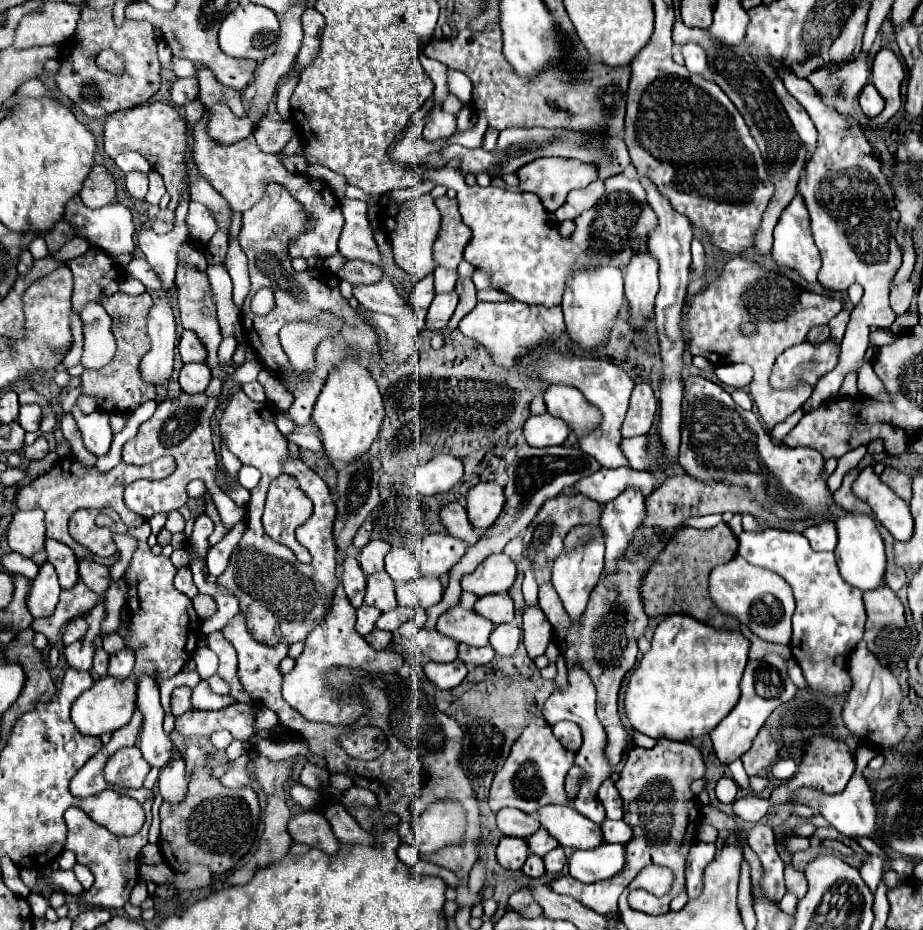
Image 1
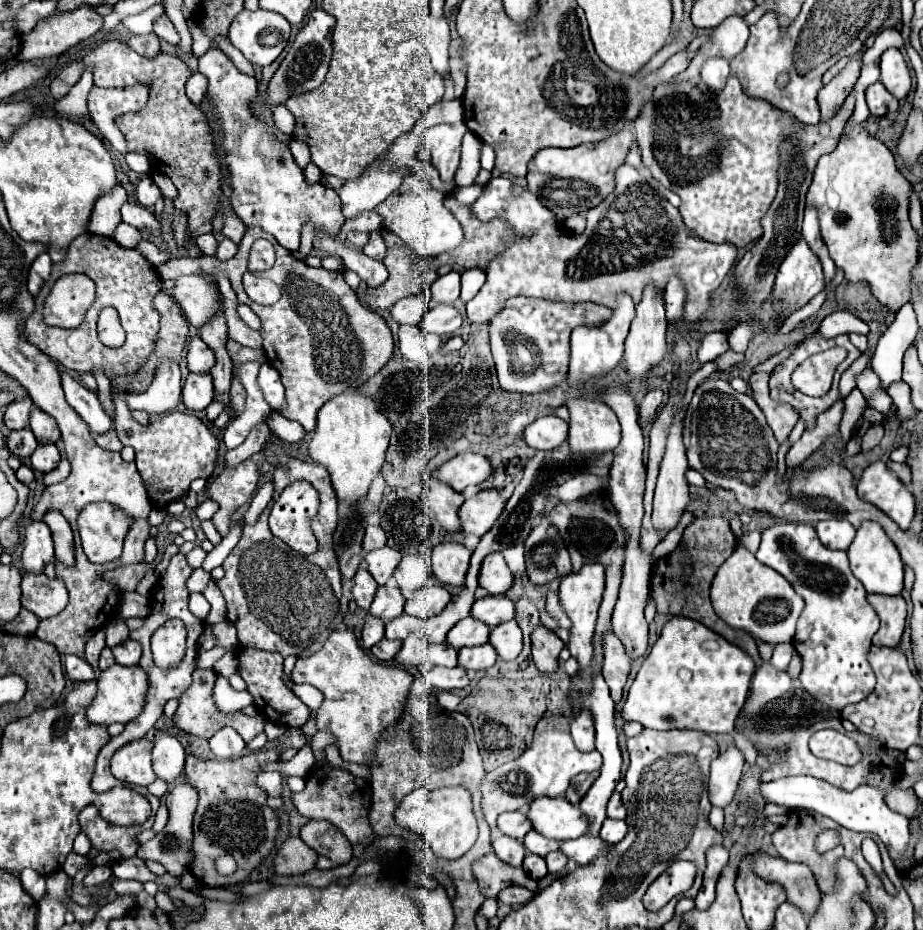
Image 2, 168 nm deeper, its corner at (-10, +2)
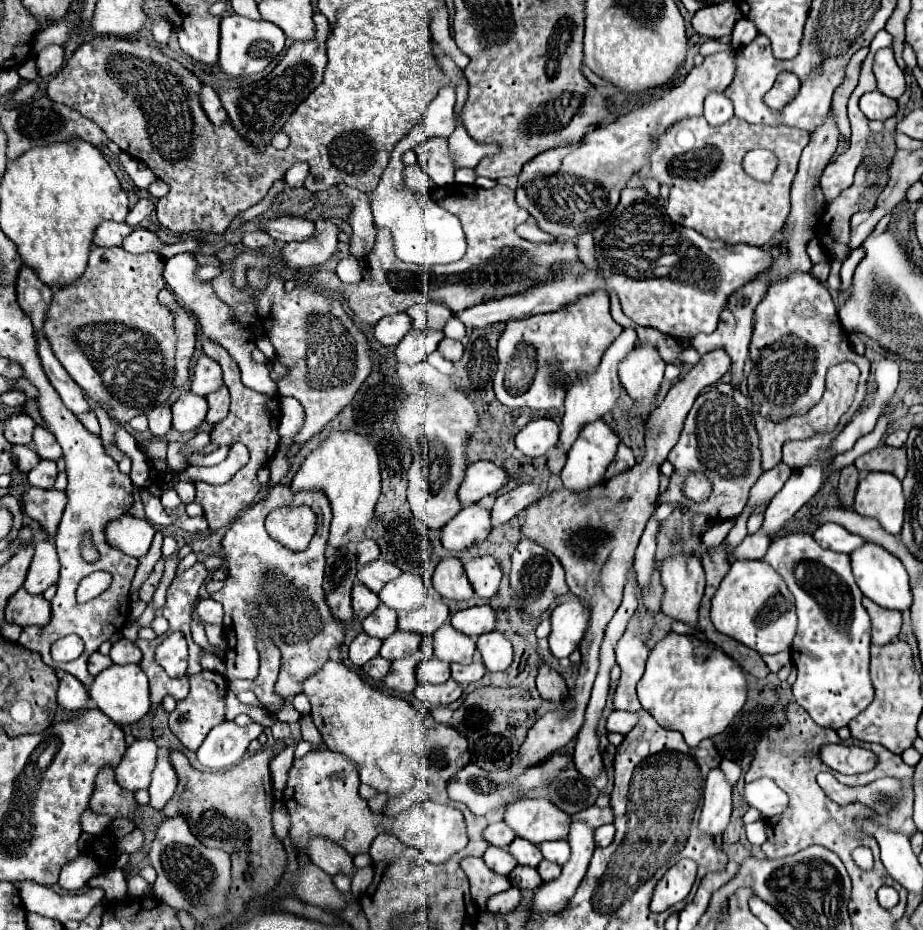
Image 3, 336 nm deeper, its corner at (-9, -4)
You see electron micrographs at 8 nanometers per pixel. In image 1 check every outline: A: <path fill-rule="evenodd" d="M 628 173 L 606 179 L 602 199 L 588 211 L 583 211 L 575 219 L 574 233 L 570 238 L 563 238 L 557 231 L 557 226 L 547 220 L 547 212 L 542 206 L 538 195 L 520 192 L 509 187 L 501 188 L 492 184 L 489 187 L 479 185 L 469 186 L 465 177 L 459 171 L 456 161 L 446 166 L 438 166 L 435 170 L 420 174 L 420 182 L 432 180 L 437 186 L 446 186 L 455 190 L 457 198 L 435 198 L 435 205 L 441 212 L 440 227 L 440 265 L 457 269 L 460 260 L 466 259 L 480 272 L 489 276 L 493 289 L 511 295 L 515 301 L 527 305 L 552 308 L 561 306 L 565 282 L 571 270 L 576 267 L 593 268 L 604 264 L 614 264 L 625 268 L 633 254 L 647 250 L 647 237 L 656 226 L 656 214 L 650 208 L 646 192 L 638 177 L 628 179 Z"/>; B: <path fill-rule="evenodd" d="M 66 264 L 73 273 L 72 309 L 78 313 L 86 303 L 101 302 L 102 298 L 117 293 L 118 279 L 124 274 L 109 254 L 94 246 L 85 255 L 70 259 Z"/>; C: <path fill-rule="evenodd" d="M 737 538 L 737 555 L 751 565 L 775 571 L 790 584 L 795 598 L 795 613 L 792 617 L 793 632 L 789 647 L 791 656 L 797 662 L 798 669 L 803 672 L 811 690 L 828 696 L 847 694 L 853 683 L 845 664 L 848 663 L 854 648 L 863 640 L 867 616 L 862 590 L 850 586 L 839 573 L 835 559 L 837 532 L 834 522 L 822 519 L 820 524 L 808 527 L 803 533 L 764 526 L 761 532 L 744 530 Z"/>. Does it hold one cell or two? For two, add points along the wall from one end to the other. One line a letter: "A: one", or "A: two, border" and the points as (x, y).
A: two, border (457, 198), (456, 202), (461, 220), (471, 230), (471, 237), (462, 252), (463, 257)
B: one
C: two, border (803, 533), (803, 536), (816, 551), (834, 552)

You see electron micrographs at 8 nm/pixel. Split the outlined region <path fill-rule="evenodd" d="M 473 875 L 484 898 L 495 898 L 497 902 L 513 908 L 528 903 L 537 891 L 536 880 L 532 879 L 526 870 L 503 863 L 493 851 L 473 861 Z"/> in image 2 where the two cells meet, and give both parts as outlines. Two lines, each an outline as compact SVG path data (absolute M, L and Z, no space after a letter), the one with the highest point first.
M493 851L473 861L473 875L484 898L496 898L501 889L510 886L537 891L537 882L526 870L500 861Z
M510 886L501 889L495 900L506 905L511 905L513 908L517 908L528 903L530 899L534 898L535 894L535 892L526 889L526 887Z

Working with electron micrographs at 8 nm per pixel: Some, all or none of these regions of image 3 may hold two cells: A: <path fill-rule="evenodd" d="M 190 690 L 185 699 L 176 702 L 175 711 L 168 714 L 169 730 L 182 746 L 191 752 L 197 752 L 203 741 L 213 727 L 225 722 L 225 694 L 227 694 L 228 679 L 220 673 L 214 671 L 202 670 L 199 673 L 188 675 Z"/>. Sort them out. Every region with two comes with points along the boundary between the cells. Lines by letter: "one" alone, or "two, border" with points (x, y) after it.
A: one

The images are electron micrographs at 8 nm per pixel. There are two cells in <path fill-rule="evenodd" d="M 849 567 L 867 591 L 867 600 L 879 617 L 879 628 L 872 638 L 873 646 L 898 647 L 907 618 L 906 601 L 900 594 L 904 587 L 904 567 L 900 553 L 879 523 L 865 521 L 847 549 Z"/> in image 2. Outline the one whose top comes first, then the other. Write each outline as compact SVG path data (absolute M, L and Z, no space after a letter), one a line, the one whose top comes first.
M865 521L856 531L856 536L847 549L849 567L867 594L901 595L904 587L904 567L900 553L879 523Z
M867 594L867 600L879 617L879 628L872 638L873 646L898 647L907 618L905 599L902 595Z

